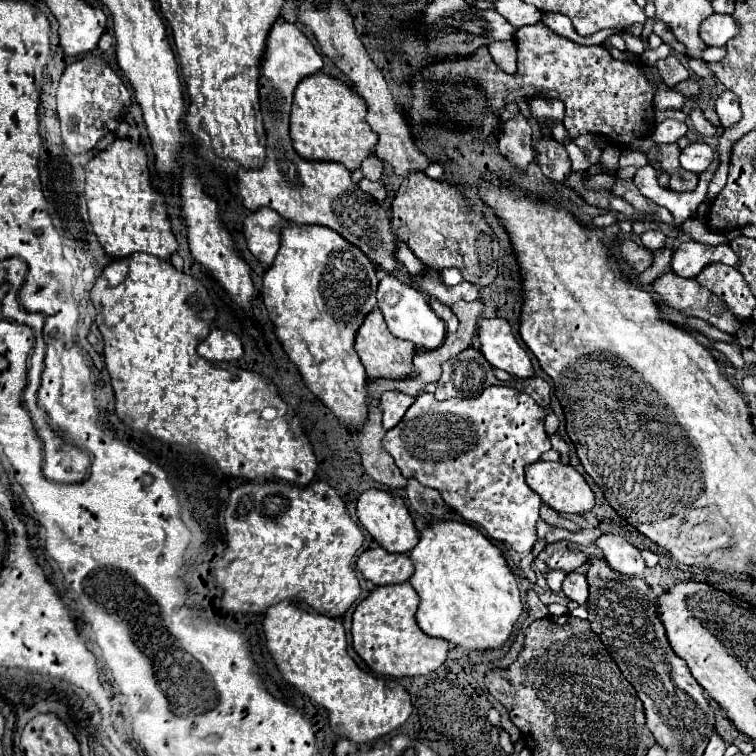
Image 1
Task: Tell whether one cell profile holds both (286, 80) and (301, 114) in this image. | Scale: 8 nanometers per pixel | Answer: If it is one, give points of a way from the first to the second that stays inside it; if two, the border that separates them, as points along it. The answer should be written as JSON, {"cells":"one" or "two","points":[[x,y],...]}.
{"cells":"two","points":[[324,70],[305,77],[296,86],[289,125],[294,148],[296,152],[299,152],[300,156],[303,156],[306,160],[330,161]]}

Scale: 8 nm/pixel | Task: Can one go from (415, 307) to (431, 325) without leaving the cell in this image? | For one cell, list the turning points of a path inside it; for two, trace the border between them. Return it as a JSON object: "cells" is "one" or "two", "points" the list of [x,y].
{"cells":"one","points":[[421,314]]}

